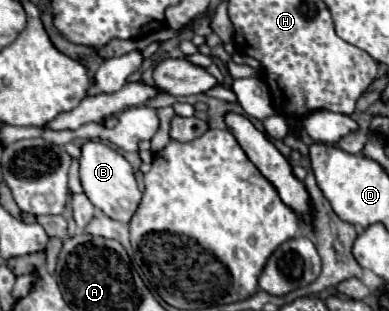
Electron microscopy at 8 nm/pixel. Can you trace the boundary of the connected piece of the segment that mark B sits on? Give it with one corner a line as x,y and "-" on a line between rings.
86,142
82,146
82,156
80,156
80,180
84,194
88,200
102,210
108,218
118,220
122,224
128,224
138,210
138,204
142,200
142,192
138,188
138,182
134,178
132,166
124,160
122,154
114,152
110,146
104,142

